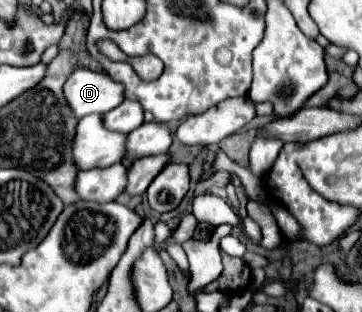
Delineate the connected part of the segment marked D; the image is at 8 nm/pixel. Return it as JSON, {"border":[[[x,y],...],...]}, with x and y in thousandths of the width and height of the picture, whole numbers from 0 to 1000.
{"border":[[[215,218],[177,269],[177,308],[210,378],[293,365],[343,327],[343,269],[309,256],[293,231]]]}

